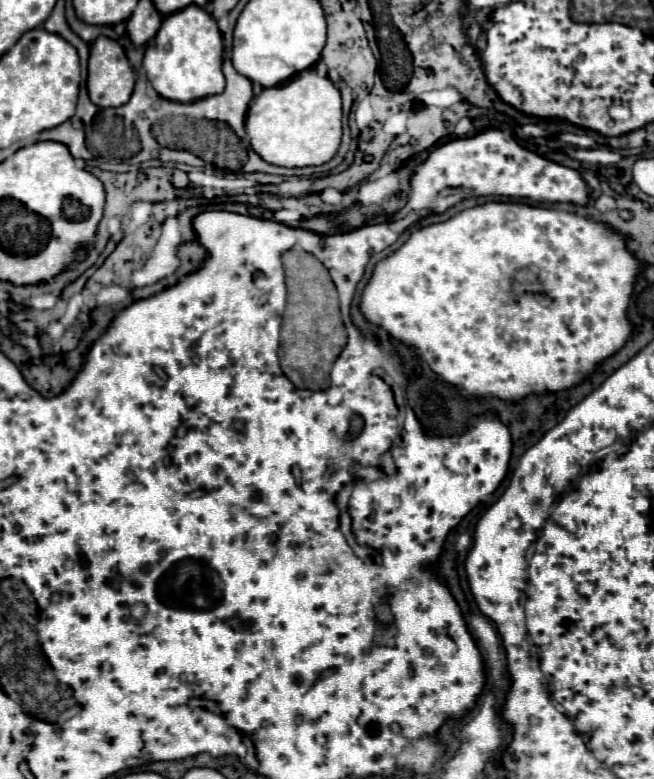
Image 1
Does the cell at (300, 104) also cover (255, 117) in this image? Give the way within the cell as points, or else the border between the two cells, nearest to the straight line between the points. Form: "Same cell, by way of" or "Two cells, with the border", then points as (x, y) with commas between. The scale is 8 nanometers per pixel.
Same cell, by way of (265, 125)

